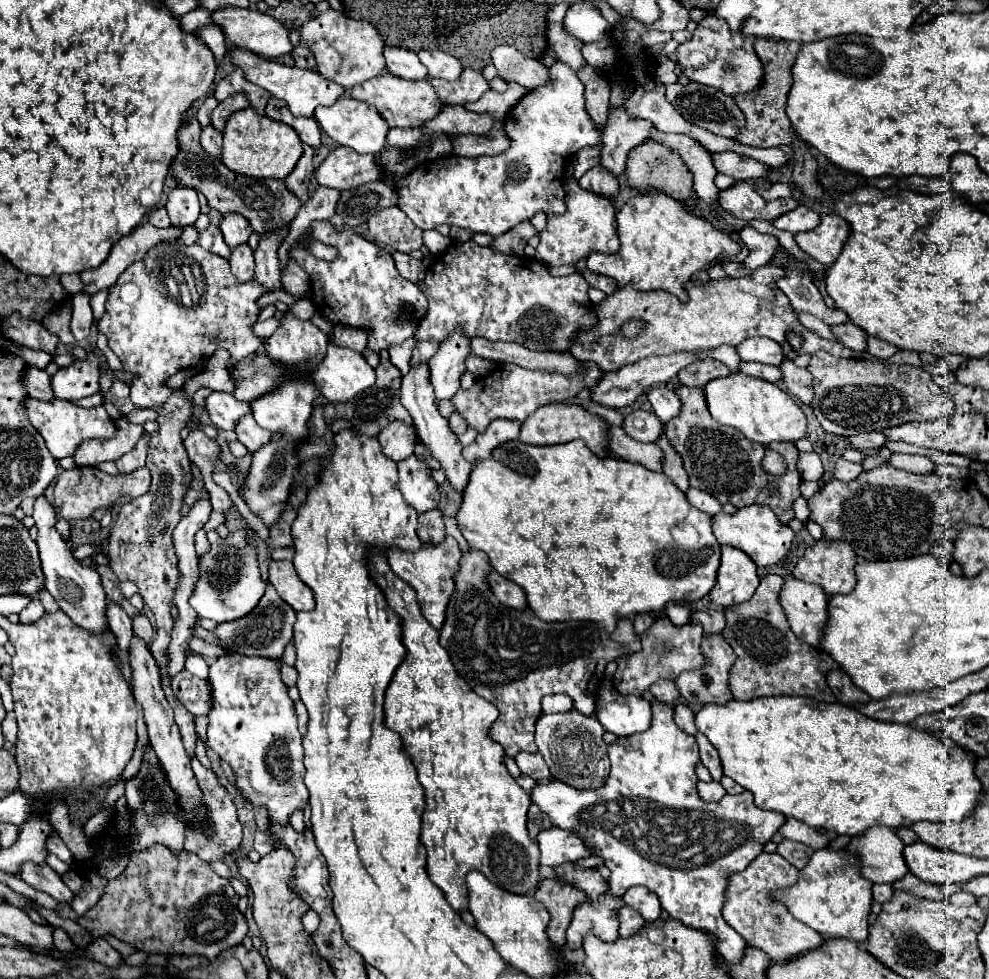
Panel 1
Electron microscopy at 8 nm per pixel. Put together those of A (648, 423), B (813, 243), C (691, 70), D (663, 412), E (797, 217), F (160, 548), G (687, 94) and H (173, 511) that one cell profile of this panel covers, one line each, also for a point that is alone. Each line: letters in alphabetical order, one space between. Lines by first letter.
A
B
C
D
E
F H
G

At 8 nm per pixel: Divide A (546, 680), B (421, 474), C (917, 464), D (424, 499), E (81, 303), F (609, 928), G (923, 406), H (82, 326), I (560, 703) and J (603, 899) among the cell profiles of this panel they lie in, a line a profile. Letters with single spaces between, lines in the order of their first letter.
A
B D
C
E H
F J
G
I

